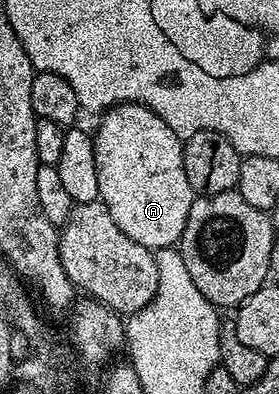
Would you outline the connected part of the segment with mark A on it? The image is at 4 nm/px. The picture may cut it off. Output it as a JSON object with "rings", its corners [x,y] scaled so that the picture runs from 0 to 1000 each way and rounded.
{"rings":[[[423,261],[362,284],[355,302],[330,350],[358,513],[473,612],[541,632],[627,624],[703,503],[674,470],[674,439],[659,439],[656,355],[513,261]]]}

